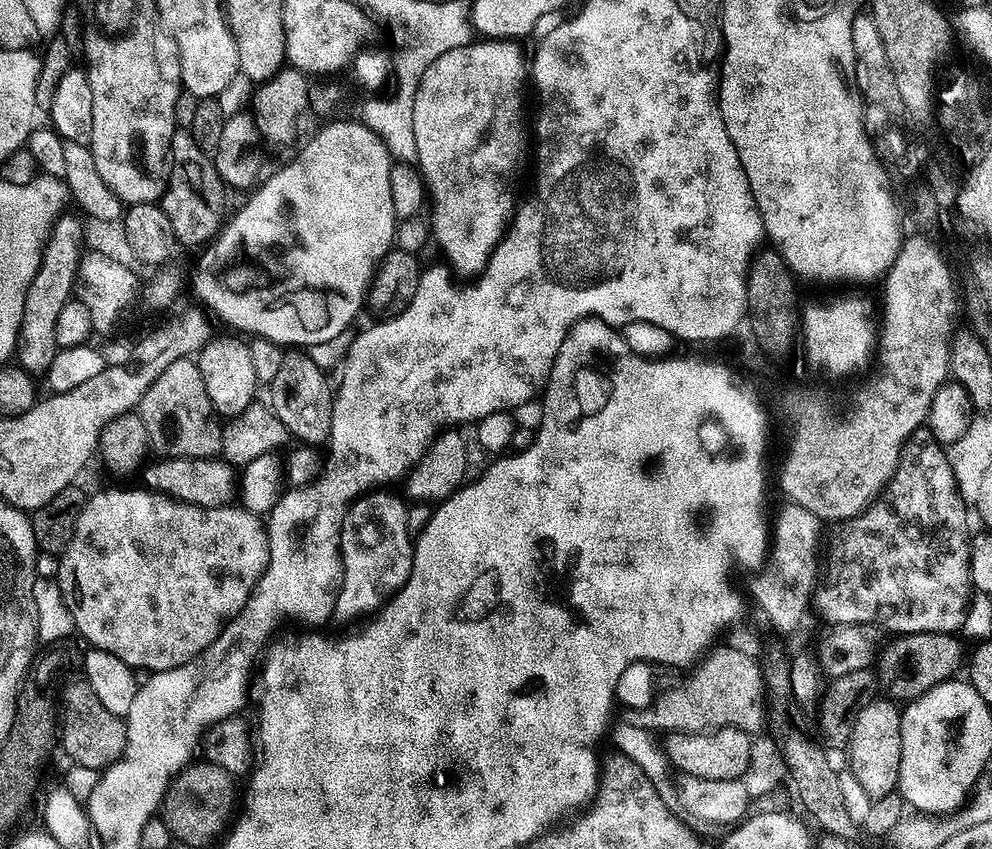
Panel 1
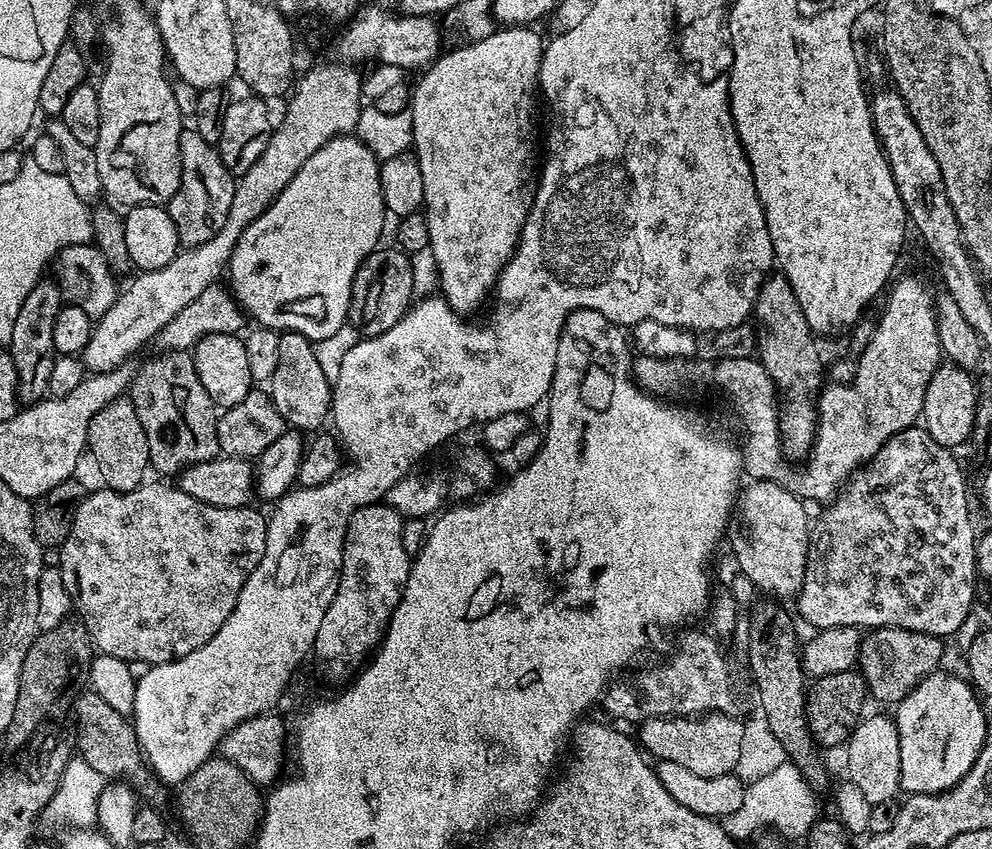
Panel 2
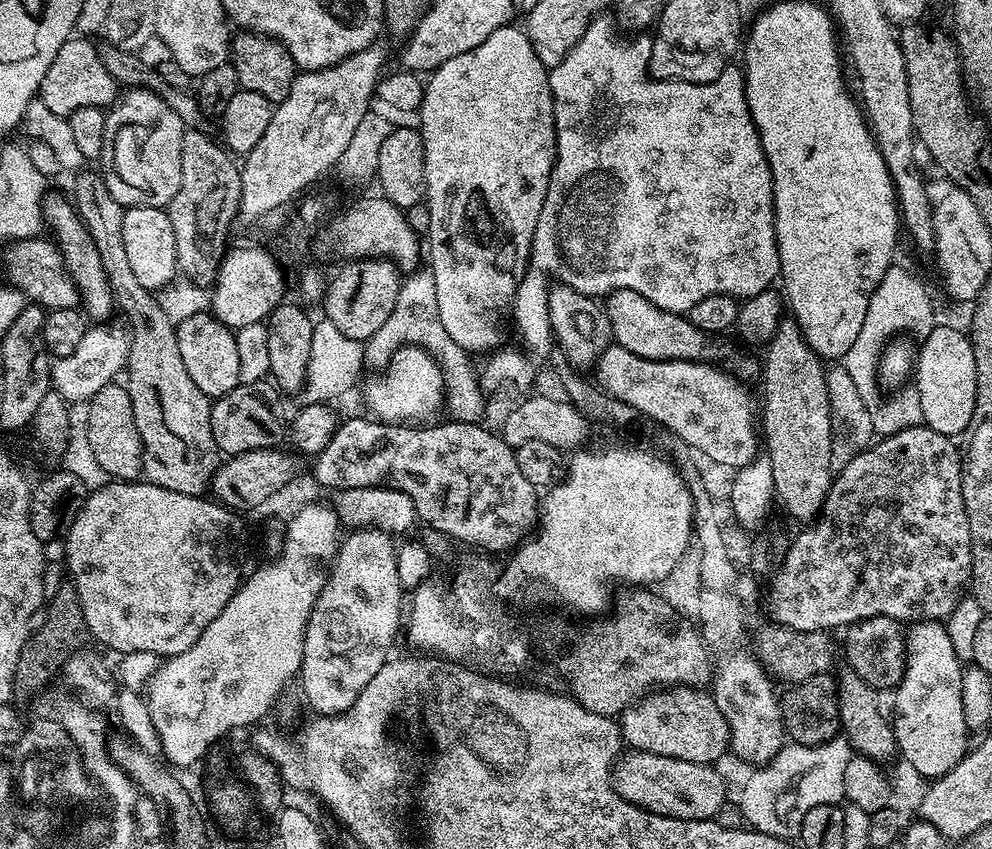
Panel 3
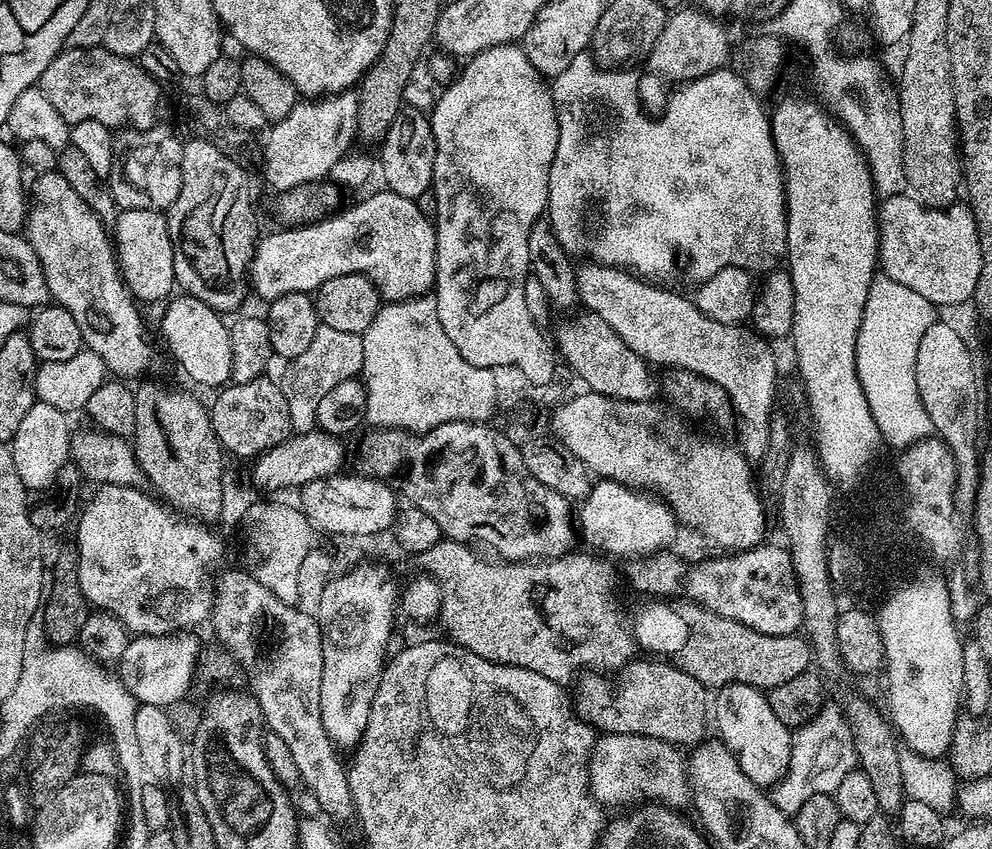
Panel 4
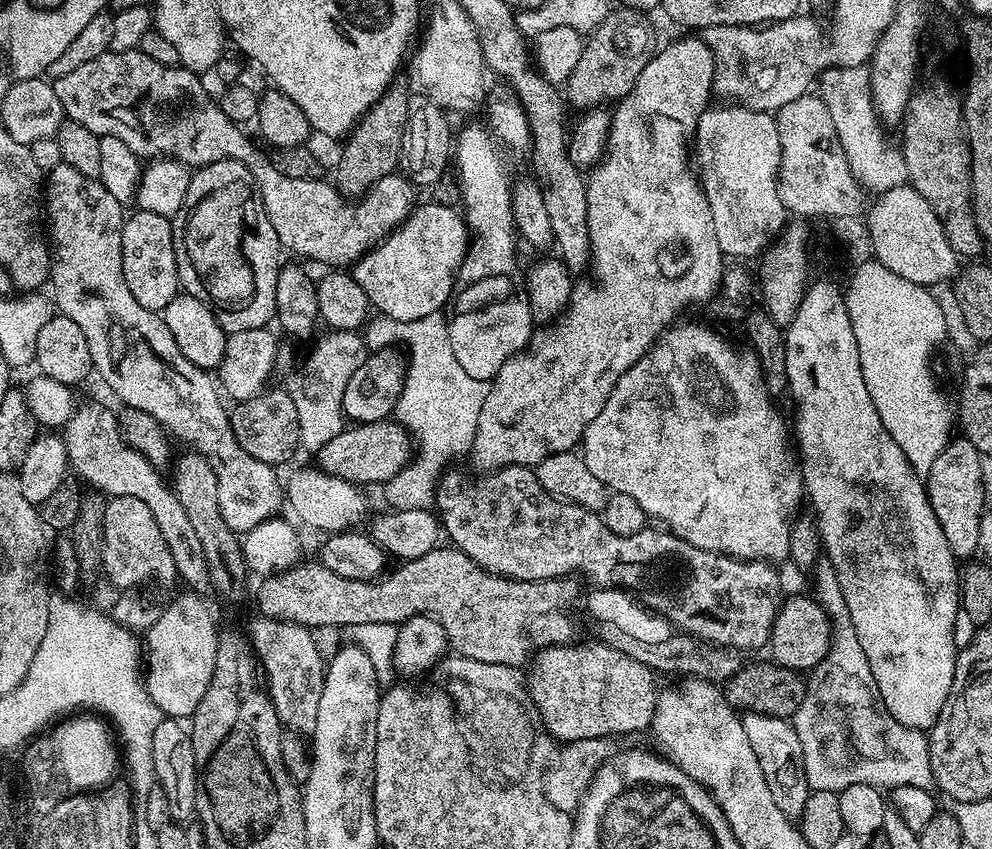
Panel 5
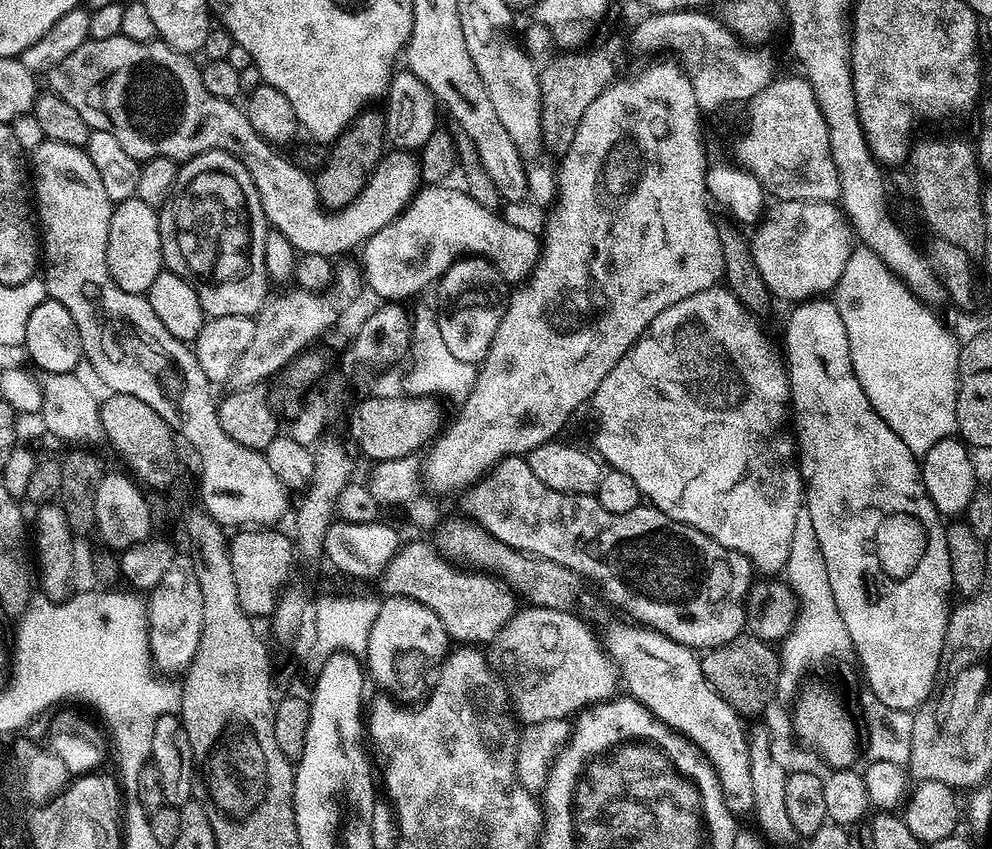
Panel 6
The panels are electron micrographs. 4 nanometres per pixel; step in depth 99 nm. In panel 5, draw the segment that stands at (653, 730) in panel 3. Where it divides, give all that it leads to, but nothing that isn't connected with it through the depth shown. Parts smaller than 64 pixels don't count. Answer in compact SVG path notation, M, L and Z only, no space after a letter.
M556 644L553 648L542 648L531 661L532 677L526 680L526 687L540 714L541 722L550 735L559 737L618 738L627 732L640 732L649 727L658 703L656 692L657 673L651 672L642 662L634 662L622 650L604 644Z

